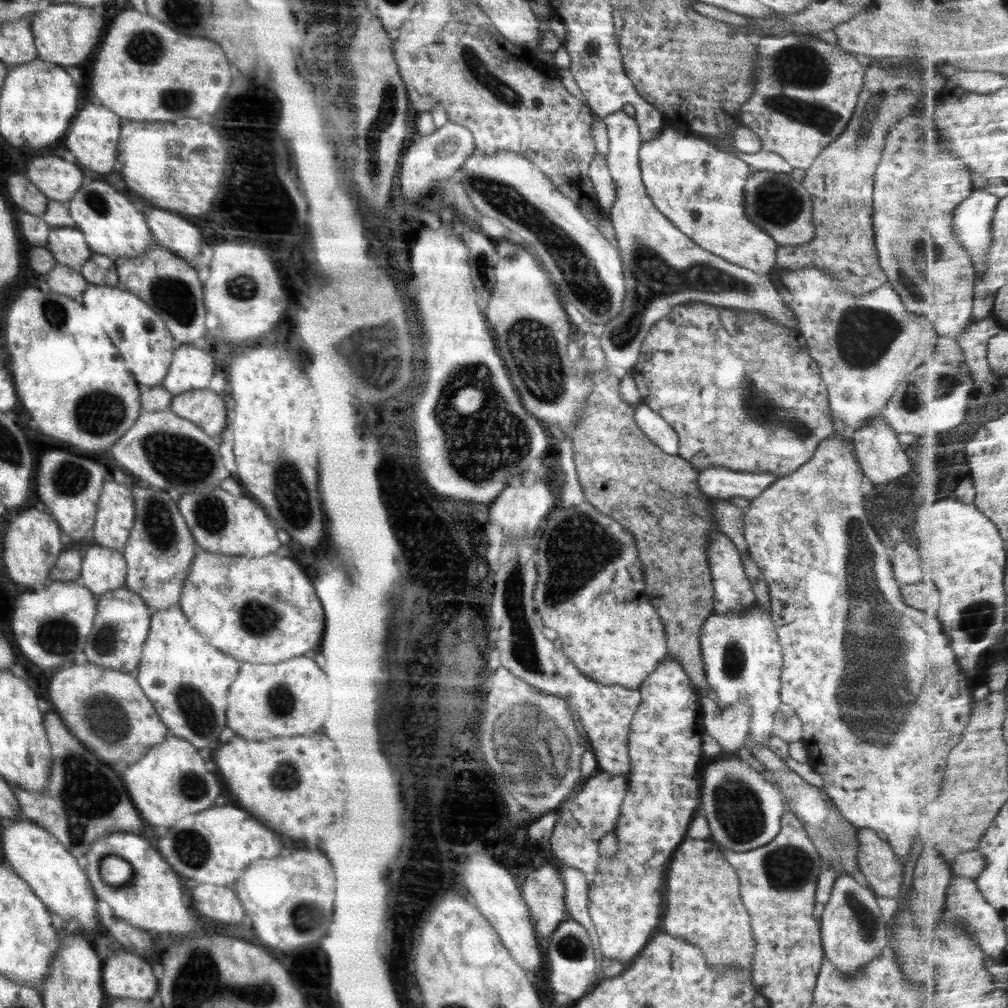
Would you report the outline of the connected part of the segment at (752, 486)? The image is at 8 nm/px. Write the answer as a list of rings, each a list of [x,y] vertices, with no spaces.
[[[708,467],[699,471],[697,483],[704,494],[715,500],[734,496],[751,500],[766,490],[776,479],[771,472],[750,474],[734,472],[726,467]]]

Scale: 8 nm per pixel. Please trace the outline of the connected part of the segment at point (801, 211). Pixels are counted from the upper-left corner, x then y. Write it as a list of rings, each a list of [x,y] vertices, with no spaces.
[[[760,170],[750,173],[744,185],[744,212],[779,246],[806,245],[814,239],[812,199],[801,182],[794,181],[791,174]]]

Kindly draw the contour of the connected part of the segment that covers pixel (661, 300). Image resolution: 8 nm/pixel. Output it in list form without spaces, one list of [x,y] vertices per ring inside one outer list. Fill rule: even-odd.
[[[619,110],[606,116],[604,124],[609,138],[605,161],[618,197],[608,214],[615,228],[611,244],[620,252],[626,287],[622,312],[614,322],[606,324],[608,328],[604,326],[600,336],[606,360],[632,370],[650,327],[664,319],[678,304],[693,301],[760,314],[783,327],[799,331],[796,316],[785,305],[768,274],[742,268],[699,248],[654,207],[641,178],[639,148],[642,140],[636,117]]]

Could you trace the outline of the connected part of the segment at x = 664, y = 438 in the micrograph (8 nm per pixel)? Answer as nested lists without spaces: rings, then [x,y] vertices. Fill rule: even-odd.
[[[643,402],[637,404],[635,421],[638,428],[665,453],[677,455],[679,451],[676,431],[658,413]]]

